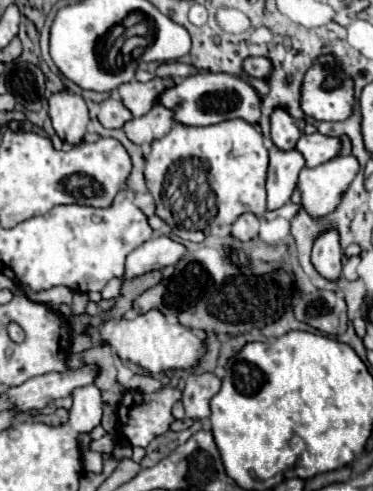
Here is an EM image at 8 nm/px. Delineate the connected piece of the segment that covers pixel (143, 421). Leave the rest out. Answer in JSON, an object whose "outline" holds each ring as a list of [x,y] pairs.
{"outline":[[[171,387],[157,393],[125,393],[119,403],[119,431],[133,447],[147,447],[155,437],[169,431],[173,423],[171,407],[179,399],[179,389]]]}

